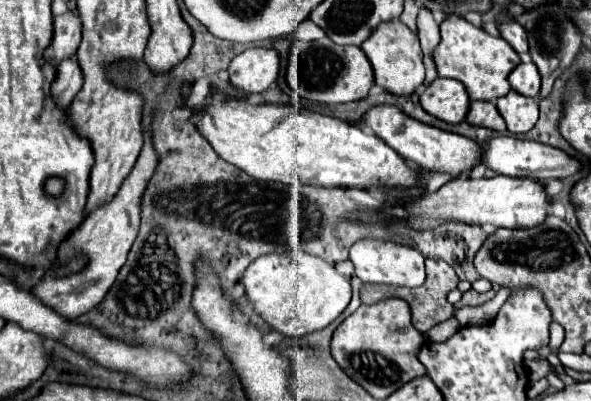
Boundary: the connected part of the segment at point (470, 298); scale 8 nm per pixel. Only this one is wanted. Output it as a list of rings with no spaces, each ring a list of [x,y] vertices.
[[[469,290],[469,292],[463,294],[463,298],[457,302],[457,306],[479,306],[479,304],[491,300],[493,296],[495,296],[493,290],[489,290],[489,292],[485,292],[485,294],[479,294],[479,292],[475,292],[475,290]]]

